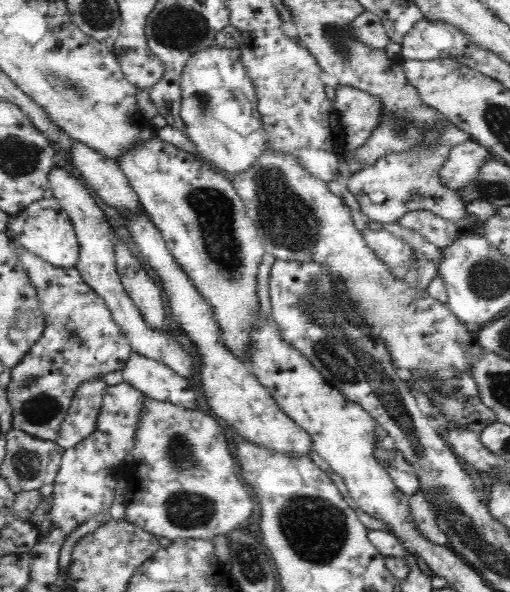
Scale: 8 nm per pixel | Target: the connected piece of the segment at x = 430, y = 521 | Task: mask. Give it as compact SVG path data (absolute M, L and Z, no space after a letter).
M420 490L410 496L409 511L409 517L423 537L437 545L446 545L448 543L446 533L440 531L440 527L437 525L433 504Z

